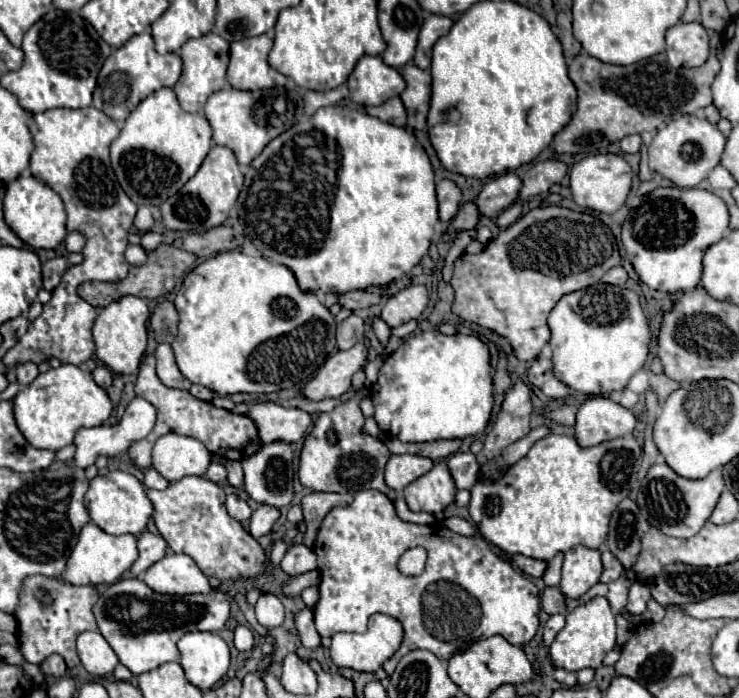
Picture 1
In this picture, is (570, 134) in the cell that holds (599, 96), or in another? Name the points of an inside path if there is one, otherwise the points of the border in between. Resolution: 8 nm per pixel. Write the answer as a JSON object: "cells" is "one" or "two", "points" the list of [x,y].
{"cells":"one","points":[[582,108]]}

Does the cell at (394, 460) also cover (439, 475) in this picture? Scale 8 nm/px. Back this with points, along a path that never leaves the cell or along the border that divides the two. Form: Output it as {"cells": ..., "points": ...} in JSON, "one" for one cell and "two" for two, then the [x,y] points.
{"cells":"two","points":[[401,495],[403,489],[407,488],[407,485],[410,485],[417,477],[422,477],[427,471],[430,471],[433,468],[434,462]]}

